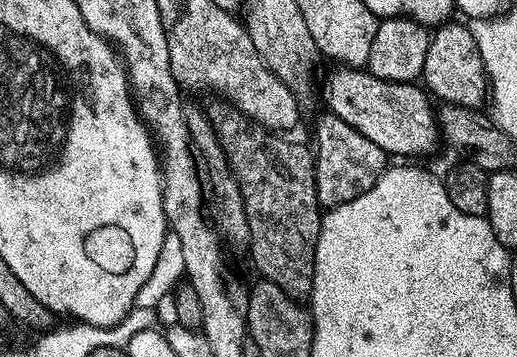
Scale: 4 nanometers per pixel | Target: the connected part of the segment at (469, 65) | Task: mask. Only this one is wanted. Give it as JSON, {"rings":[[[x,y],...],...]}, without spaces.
{"rings":[[[445,23],[431,34],[422,81],[427,92],[433,98],[441,97],[441,102],[461,105],[467,109],[480,109],[483,101],[484,104],[486,101],[486,74],[482,55],[478,51],[478,43],[474,43],[471,28],[467,24],[452,24]]]}

